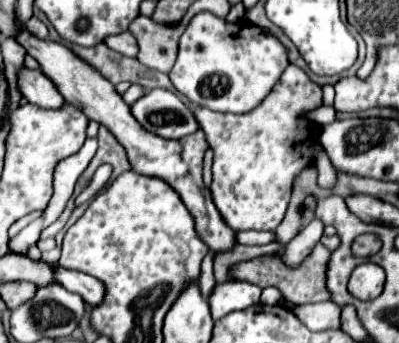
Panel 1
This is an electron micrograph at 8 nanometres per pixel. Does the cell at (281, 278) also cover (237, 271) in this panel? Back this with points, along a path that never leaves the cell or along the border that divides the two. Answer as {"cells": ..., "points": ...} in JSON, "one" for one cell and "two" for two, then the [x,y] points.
{"cells":"one","points":[[265,270]]}

